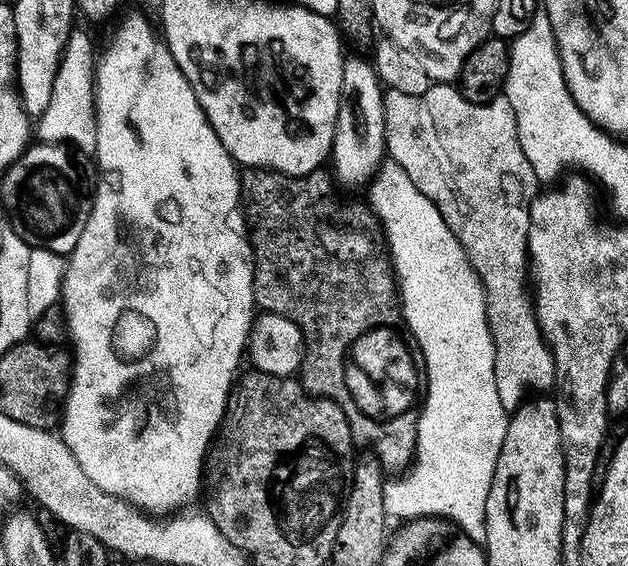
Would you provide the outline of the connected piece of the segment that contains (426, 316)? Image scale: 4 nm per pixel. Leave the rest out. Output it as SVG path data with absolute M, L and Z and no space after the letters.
M390 161L379 164L378 171L371 176L371 199L369 206L379 218L387 254L391 257L391 268L395 270L395 282L403 322L410 338L423 354L425 372L425 394L419 409L419 420L415 423L415 458L398 477L391 477L383 484L383 500L388 516L400 515L400 520L410 521L420 517L438 517L450 521L462 534L474 543L486 544L485 505L489 489L493 485L493 473L497 469L497 457L505 441L509 413L497 397L495 376L495 350L493 337L487 324L487 310L483 286L475 276L471 262L462 245L457 241L453 229L445 225L445 217L409 181L409 173L401 165Z

